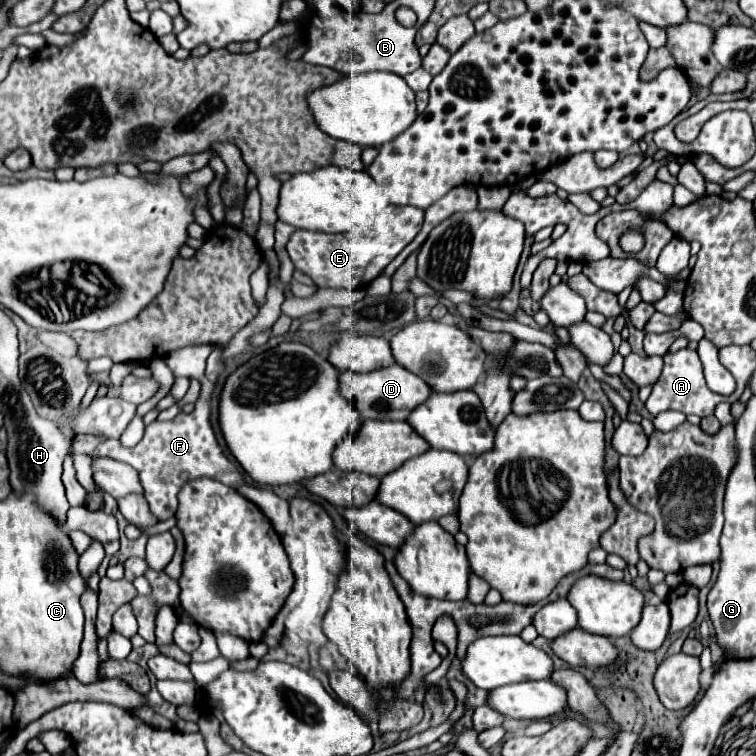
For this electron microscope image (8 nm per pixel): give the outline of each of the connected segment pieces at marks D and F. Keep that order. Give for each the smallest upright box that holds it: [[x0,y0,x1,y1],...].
[[341,365,431,421],[73,379,249,521]]

